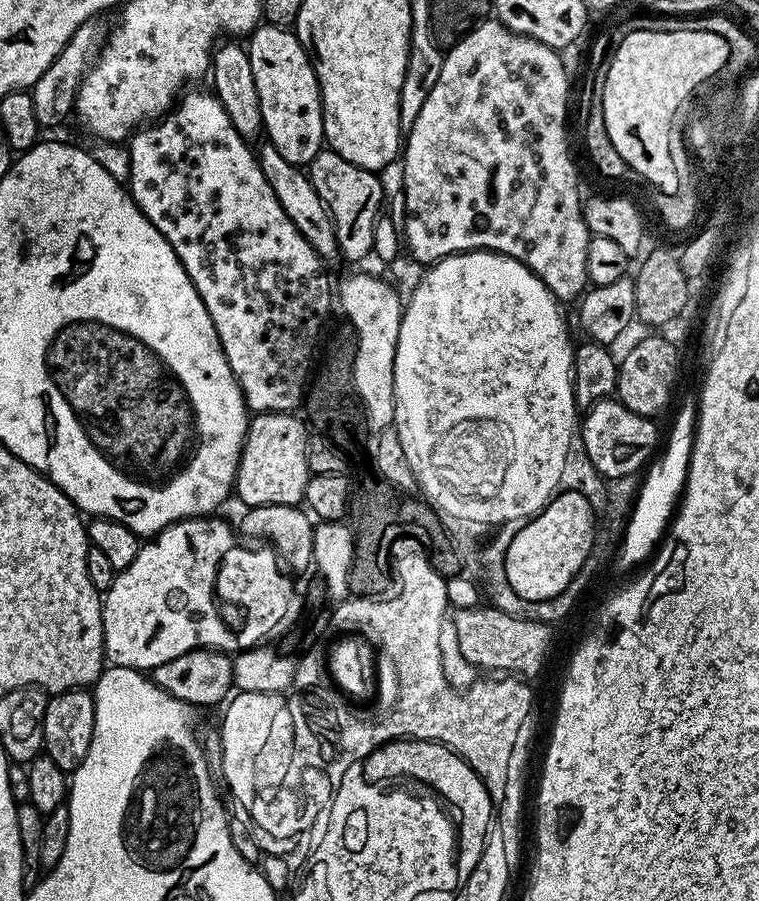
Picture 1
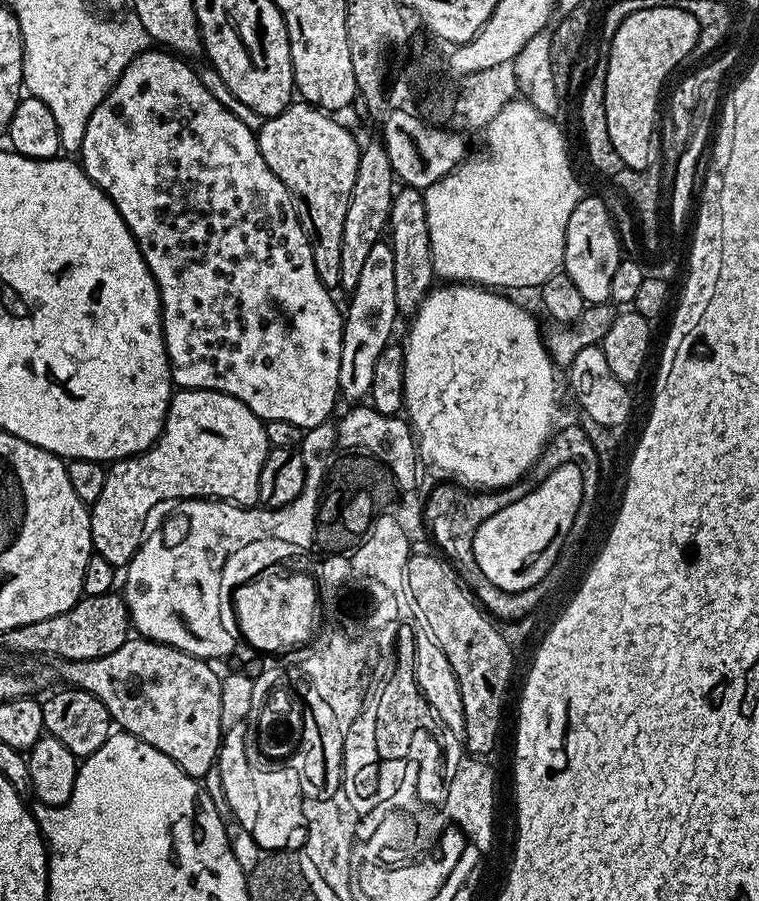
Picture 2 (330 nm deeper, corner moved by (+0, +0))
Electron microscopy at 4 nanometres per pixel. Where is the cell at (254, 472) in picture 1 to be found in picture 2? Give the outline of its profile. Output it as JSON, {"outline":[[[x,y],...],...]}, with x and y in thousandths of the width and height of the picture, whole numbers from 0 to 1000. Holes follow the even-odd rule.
{"outline":[[[265,431],[228,434],[211,485],[191,502],[152,512],[142,519],[134,549],[119,560],[125,616],[154,628],[169,627],[191,599],[190,576],[223,555],[283,553],[336,560],[340,529],[356,501],[348,472],[307,440]]]}

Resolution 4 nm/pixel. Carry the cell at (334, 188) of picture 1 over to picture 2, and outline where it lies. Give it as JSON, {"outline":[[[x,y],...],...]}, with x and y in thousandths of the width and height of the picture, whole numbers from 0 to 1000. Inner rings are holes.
{"outline":[[[386,113],[377,122],[372,122],[372,127],[352,130],[343,145],[337,148],[340,166],[345,166],[350,184],[361,189],[364,196],[372,201],[385,218],[385,228],[390,231],[398,255],[408,269],[414,300],[419,300],[419,309],[433,322],[448,320],[451,246],[456,246],[456,229],[461,229],[461,211],[466,211],[466,198],[472,193],[476,166],[476,161],[469,160],[462,144],[452,142],[443,132],[441,128],[428,124],[415,115]]]}

